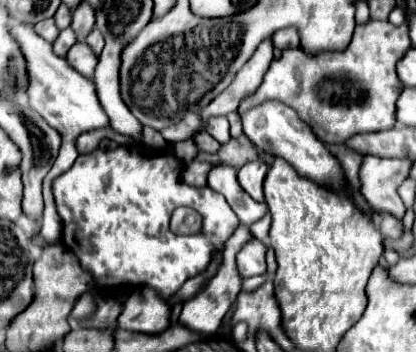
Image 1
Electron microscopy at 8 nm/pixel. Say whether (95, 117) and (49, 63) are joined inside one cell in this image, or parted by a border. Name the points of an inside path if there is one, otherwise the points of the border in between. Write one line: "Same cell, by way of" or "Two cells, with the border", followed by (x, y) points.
Same cell, by way of (72, 86)

